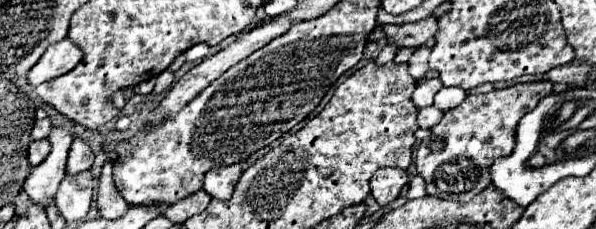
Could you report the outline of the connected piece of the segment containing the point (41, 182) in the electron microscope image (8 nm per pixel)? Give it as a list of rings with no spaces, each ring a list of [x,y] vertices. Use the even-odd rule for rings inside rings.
[[[52,127],[48,137],[52,151],[38,167],[30,171],[24,183],[24,191],[32,197],[32,201],[48,205],[48,201],[54,199],[54,193],[66,175],[66,159],[72,139],[74,135],[66,127]]]

